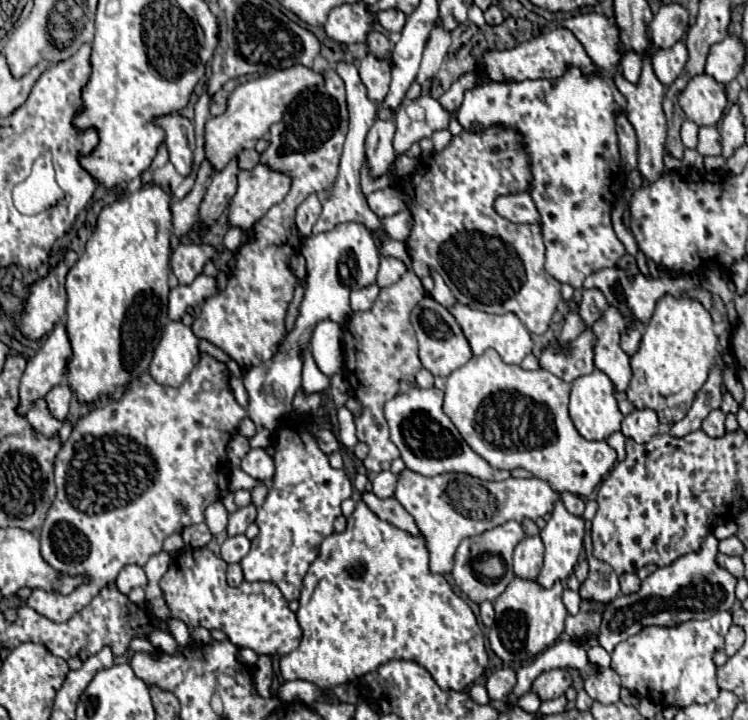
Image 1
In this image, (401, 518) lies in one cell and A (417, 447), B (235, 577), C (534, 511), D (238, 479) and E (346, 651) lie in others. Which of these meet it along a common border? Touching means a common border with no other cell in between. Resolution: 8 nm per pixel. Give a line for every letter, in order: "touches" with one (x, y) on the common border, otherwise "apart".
A: apart
B: apart
C: touches (408, 513)
D: apart
E: touches (386, 520)

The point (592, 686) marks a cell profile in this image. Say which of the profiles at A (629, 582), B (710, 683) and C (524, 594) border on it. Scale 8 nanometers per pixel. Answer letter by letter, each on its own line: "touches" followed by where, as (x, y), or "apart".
A: apart
B: touches (618, 676)
C: apart

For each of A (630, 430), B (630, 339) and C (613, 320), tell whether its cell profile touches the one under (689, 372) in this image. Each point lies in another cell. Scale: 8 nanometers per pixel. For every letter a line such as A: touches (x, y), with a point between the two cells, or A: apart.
A: touches (654, 412)
B: touches (639, 344)
C: touches (631, 374)

